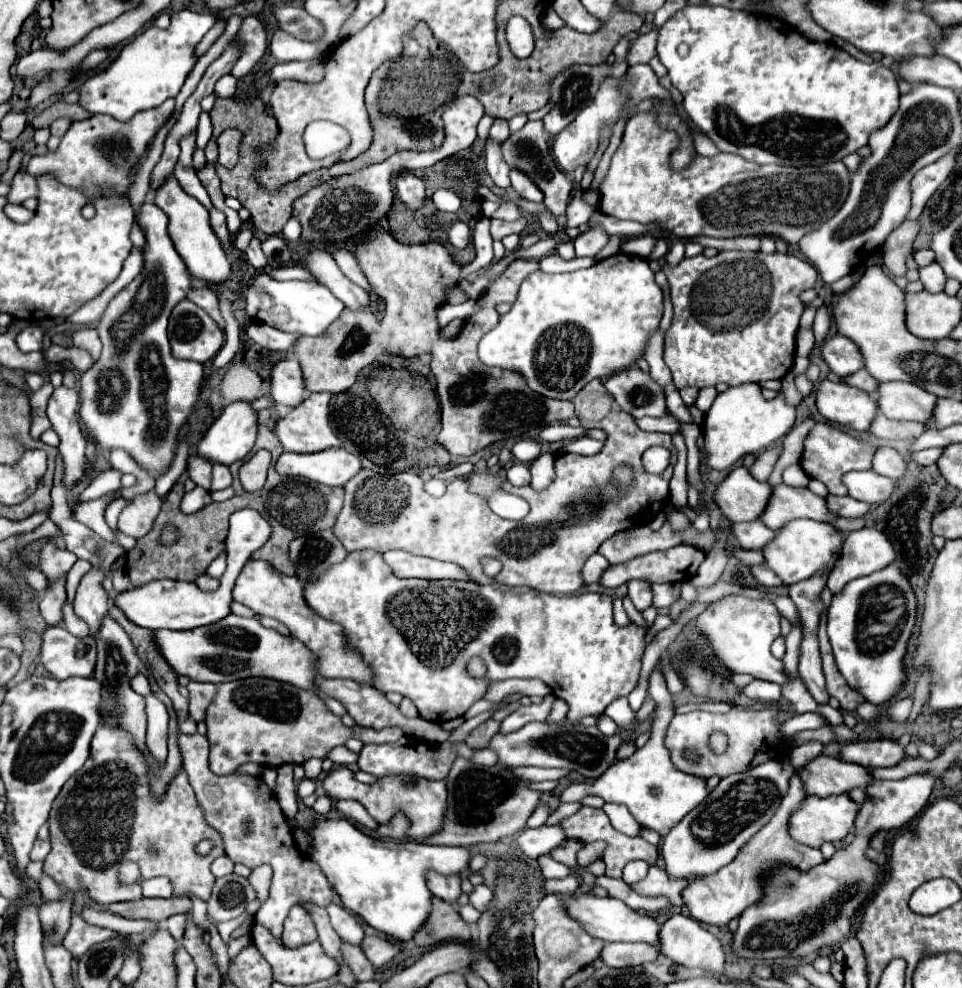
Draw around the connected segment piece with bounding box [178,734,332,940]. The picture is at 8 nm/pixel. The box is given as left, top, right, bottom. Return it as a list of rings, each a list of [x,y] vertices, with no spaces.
[[[180,734],[180,752],[184,760],[184,770],[188,772],[190,786],[196,792],[196,798],[206,814],[206,822],[214,826],[224,840],[226,856],[230,856],[232,862],[244,864],[248,868],[256,868],[260,864],[270,864],[274,870],[270,896],[260,906],[256,914],[256,924],[266,926],[276,940],[282,938],[282,924],[288,916],[288,910],[302,902],[310,900],[320,906],[326,906],[332,900],[332,888],[320,870],[316,862],[312,862],[310,856],[298,850],[292,828],[286,822],[286,816],[282,814],[276,796],[270,792],[266,782],[262,778],[244,776],[244,774],[228,774],[228,776],[216,776],[208,768],[208,738],[194,734]]]

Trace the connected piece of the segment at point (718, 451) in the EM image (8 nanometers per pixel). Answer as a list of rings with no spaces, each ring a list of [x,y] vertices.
[[[756,384],[728,388],[726,392],[716,396],[712,408],[704,416],[702,464],[714,470],[728,470],[746,454],[758,454],[770,448],[772,442],[780,440],[794,426],[794,418],[796,418],[796,410],[784,402],[782,394],[778,394],[774,400],[766,400],[760,394],[760,386]]]

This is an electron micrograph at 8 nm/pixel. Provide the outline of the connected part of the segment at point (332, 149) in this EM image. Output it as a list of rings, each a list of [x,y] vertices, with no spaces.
[[[327,121],[310,123],[310,130],[305,132],[310,142],[304,142],[305,150],[313,159],[321,159],[340,150],[343,145],[350,144],[350,136],[346,130],[338,130],[337,126]]]

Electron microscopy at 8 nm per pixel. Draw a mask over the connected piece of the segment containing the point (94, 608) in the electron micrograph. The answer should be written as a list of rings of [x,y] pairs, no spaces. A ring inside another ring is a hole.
[[[92,566],[92,570],[82,576],[80,586],[76,590],[74,612],[90,626],[90,636],[94,636],[96,630],[100,628],[100,618],[108,614],[108,594],[102,588],[102,580],[104,570]]]

